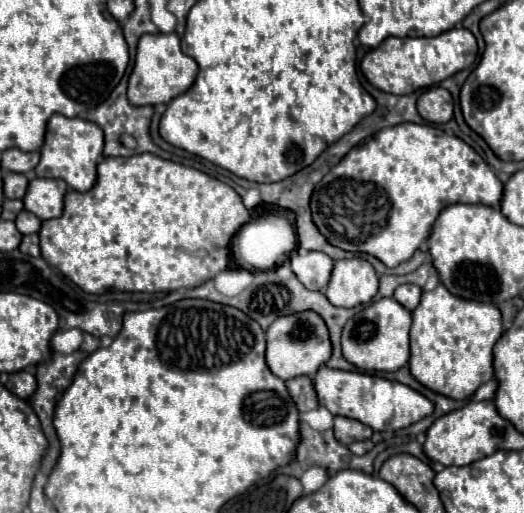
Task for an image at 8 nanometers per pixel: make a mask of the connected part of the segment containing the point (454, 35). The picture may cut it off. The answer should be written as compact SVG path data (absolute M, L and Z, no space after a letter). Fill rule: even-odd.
M451 28L433 38L387 38L379 48L365 54L361 72L379 90L389 94L411 94L435 86L455 72L469 68L477 58L477 40L467 28Z

